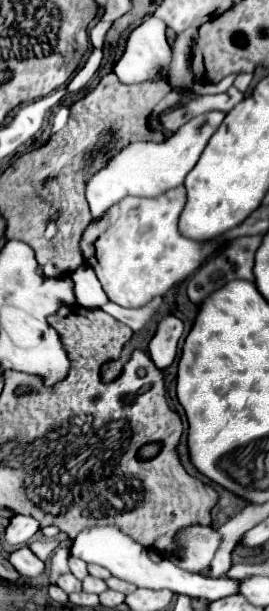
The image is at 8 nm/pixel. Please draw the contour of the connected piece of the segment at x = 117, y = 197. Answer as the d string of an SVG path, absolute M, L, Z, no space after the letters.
M210 111L190 119L184 127L180 127L172 137L162 143L134 143L132 147L122 149L114 159L108 161L104 169L100 169L86 187L86 199L90 203L92 217L98 217L102 211L108 211L116 201L122 201L128 195L138 197L156 197L172 187L184 183L186 175L198 163L204 147L208 145L210 137L216 133L220 123L224 121L226 113Z

